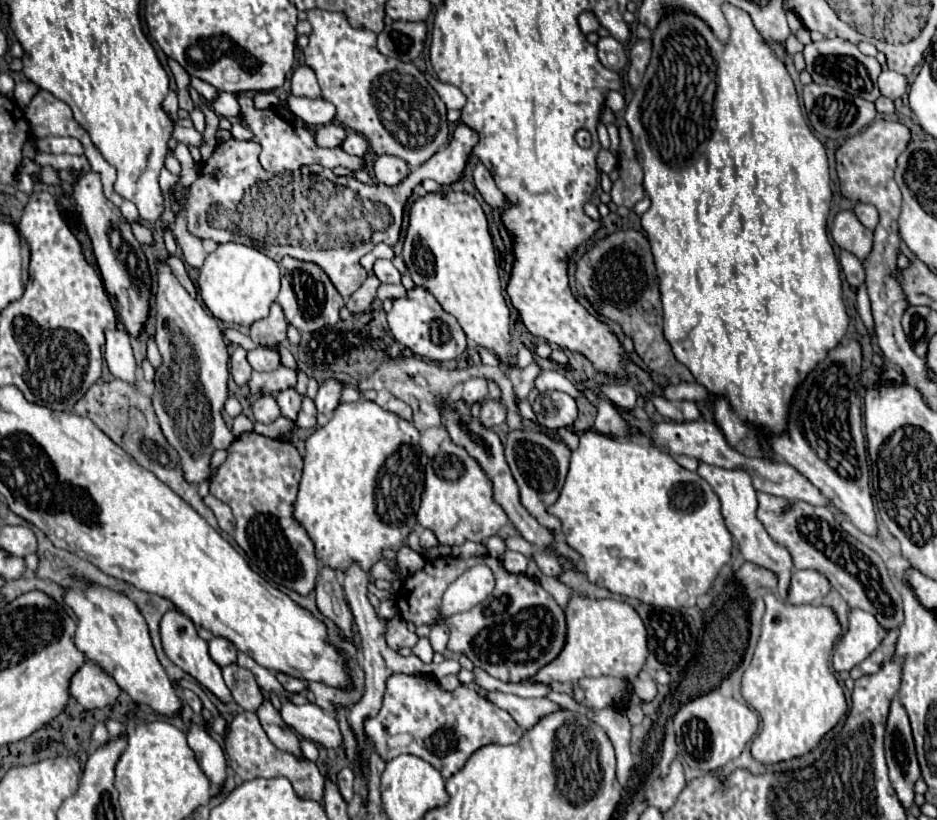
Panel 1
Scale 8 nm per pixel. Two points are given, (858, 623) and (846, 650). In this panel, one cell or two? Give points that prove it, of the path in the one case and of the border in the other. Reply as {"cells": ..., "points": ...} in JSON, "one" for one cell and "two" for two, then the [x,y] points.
{"cells":"one","points":[[861,638]]}

